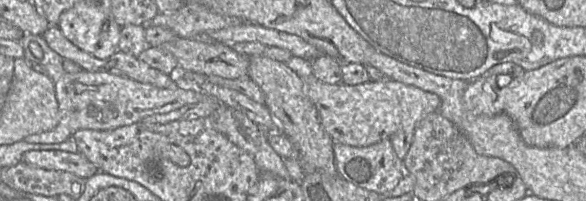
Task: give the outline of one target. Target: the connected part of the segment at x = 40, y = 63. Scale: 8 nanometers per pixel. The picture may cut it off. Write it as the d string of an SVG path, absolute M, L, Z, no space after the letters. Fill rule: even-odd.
M25 33L20 41L24 49L24 59L32 67L32 69L40 74L47 75L53 83L60 79L65 73L63 69L64 59L55 51L53 51L43 39L42 36L36 36ZM37 42L43 50L43 58L38 60L30 50L30 43Z

